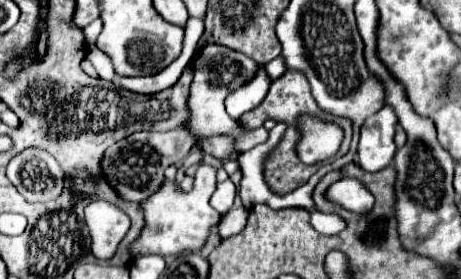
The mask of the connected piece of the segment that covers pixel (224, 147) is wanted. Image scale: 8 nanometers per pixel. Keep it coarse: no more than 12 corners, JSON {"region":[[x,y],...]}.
{"region":[[231,137],[200,141],[204,153],[224,161],[234,151]]}

